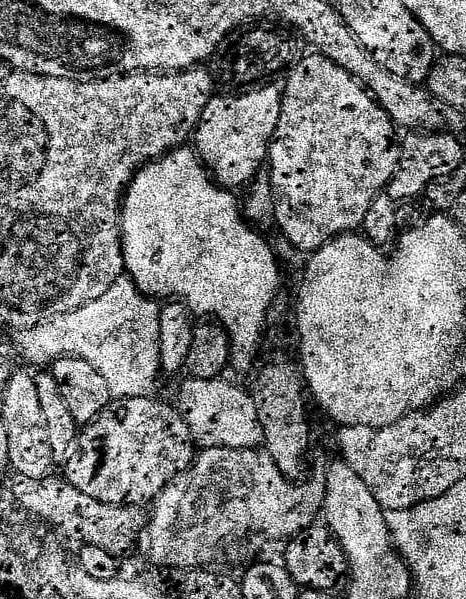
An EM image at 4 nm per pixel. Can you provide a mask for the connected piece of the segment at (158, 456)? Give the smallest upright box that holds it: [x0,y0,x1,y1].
[64,395,195,506]

